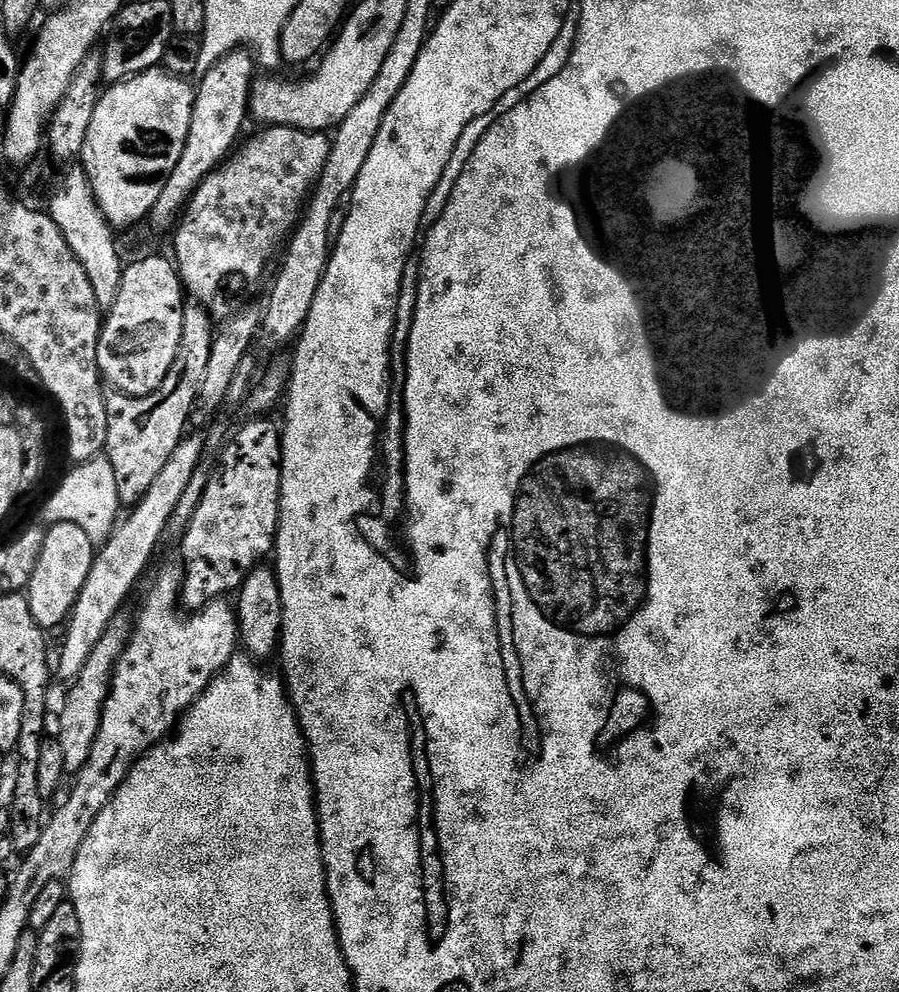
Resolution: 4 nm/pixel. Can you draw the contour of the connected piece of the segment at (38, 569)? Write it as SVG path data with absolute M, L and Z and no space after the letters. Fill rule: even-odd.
M58 522L44 532L42 554L38 554L38 566L34 566L34 574L26 589L28 609L40 628L51 630L59 624L61 627L71 616L72 608L78 602L78 594L82 594L82 586L86 586L96 554L97 549L86 531L71 522Z

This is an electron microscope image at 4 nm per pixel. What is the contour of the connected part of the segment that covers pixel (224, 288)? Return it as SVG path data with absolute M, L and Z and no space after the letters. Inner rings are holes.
M279 126L269 127L261 136L246 140L220 167L208 175L202 186L198 186L174 232L174 263L185 293L209 316L220 322L239 312L259 290L272 255L276 251L277 255L285 241L291 237L310 199L310 193L326 166L332 145L325 133Z

